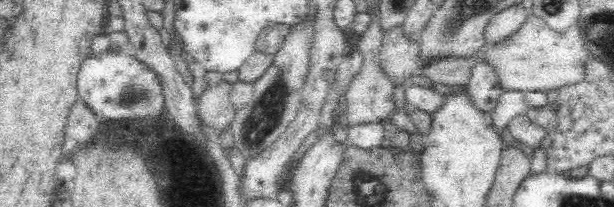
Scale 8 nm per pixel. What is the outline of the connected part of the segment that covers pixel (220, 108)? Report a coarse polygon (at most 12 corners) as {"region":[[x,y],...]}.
{"region":[[231,83],[208,86],[198,116],[217,133],[229,129],[237,109]]}

